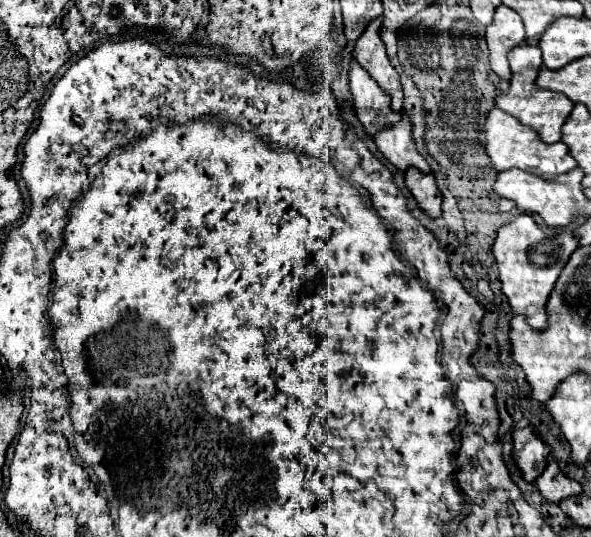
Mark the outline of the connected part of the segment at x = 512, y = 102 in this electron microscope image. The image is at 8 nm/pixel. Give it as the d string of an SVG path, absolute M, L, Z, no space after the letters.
M518 45L508 53L508 61L510 61L510 69L512 69L510 89L508 89L508 93L502 93L496 97L496 107L510 113L520 123L524 123L528 127L536 127L542 141L546 141L546 143L560 141L562 125L564 125L566 117L570 115L574 103L568 101L568 97L564 97L562 93L552 93L552 91L540 89L536 85L536 77L538 77L540 65L542 65L540 47L538 45Z

